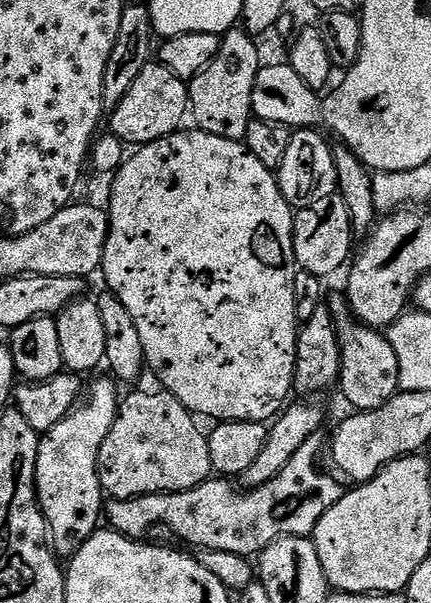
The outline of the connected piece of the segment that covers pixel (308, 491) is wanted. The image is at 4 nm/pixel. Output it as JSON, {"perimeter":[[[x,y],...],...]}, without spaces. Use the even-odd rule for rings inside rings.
{"perimeter":[[[317,432],[305,439],[305,443],[301,443],[301,448],[297,450],[297,455],[293,455],[293,459],[289,459],[289,463],[281,467],[279,474],[261,487],[244,491],[230,480],[208,479],[197,487],[180,493],[150,493],[144,497],[131,497],[120,501],[111,499],[105,505],[106,524],[115,532],[136,539],[146,538],[146,533],[154,525],[164,525],[173,536],[180,537],[187,545],[192,545],[187,546],[192,550],[229,551],[232,555],[241,555],[248,559],[258,558],[263,549],[269,547],[269,543],[282,537],[311,537],[325,511],[332,509],[345,492],[344,486],[339,486],[338,476],[330,477],[325,470],[319,469],[319,456],[322,453],[324,456],[325,453],[323,436],[322,432]]]}

